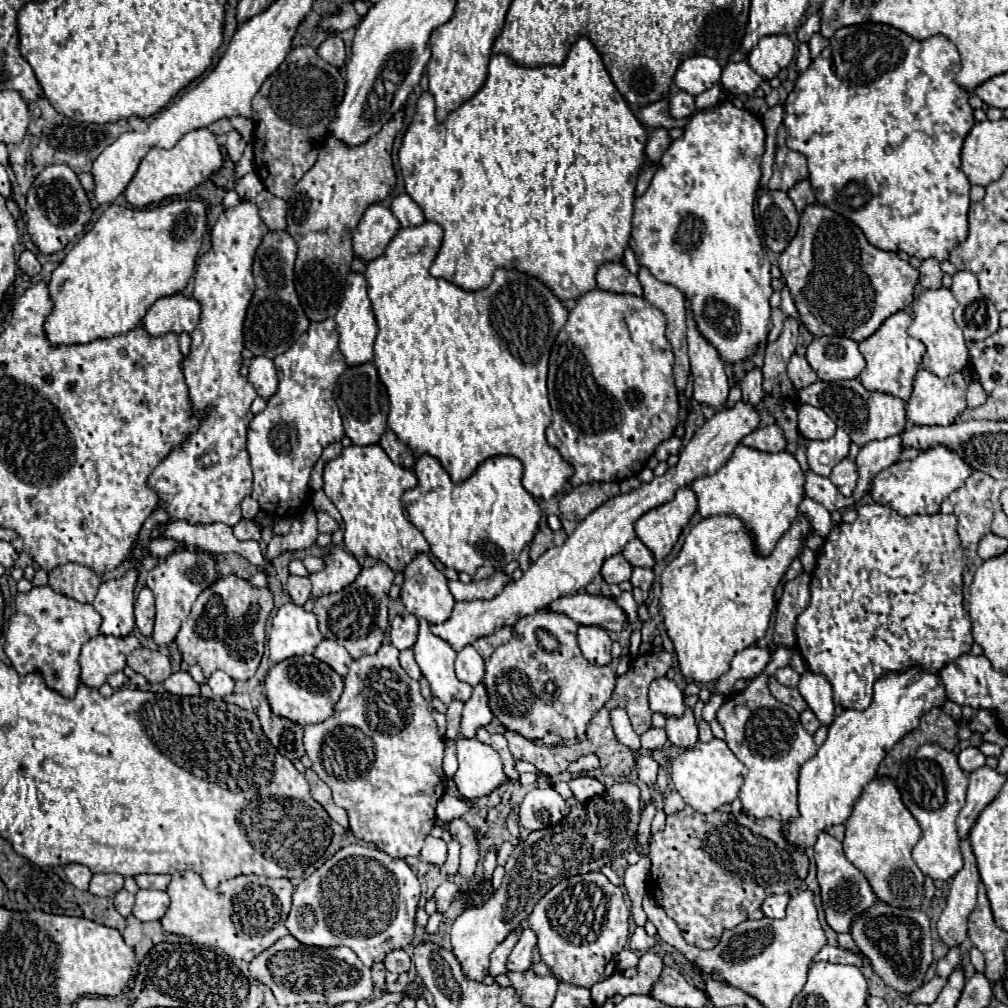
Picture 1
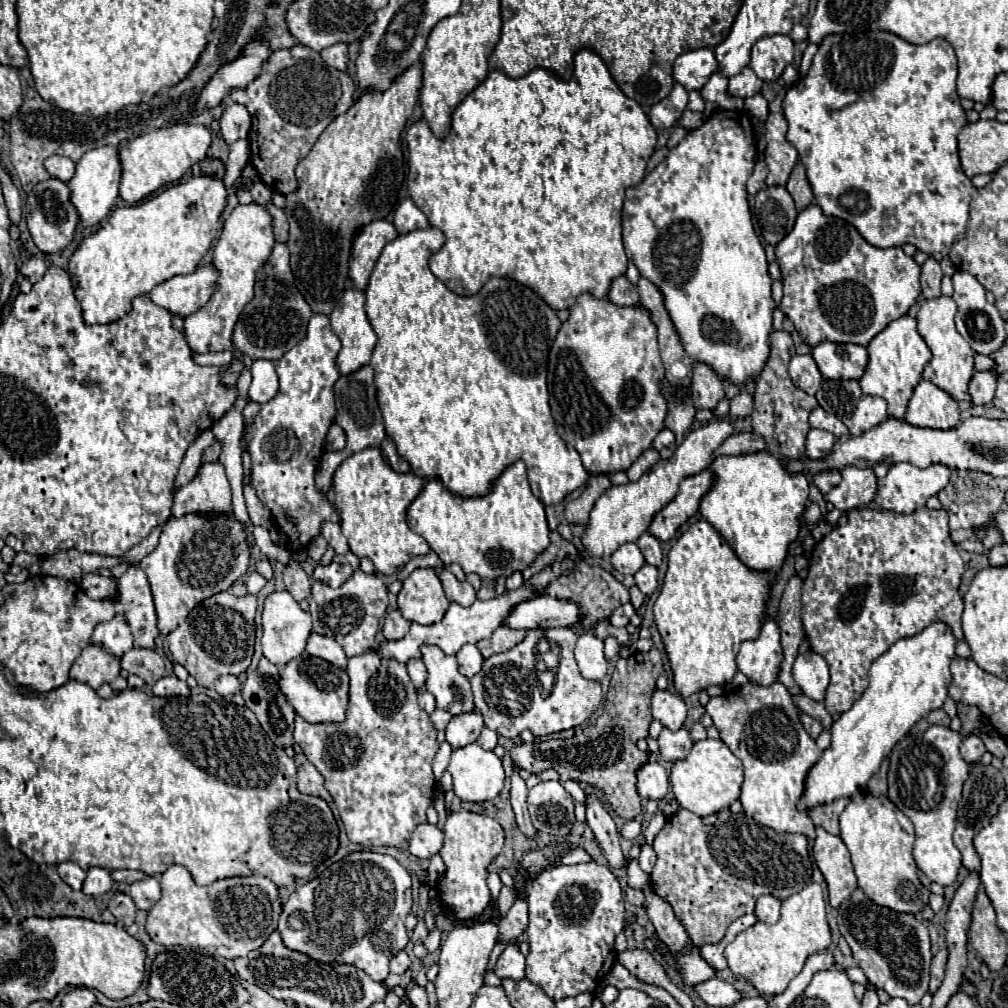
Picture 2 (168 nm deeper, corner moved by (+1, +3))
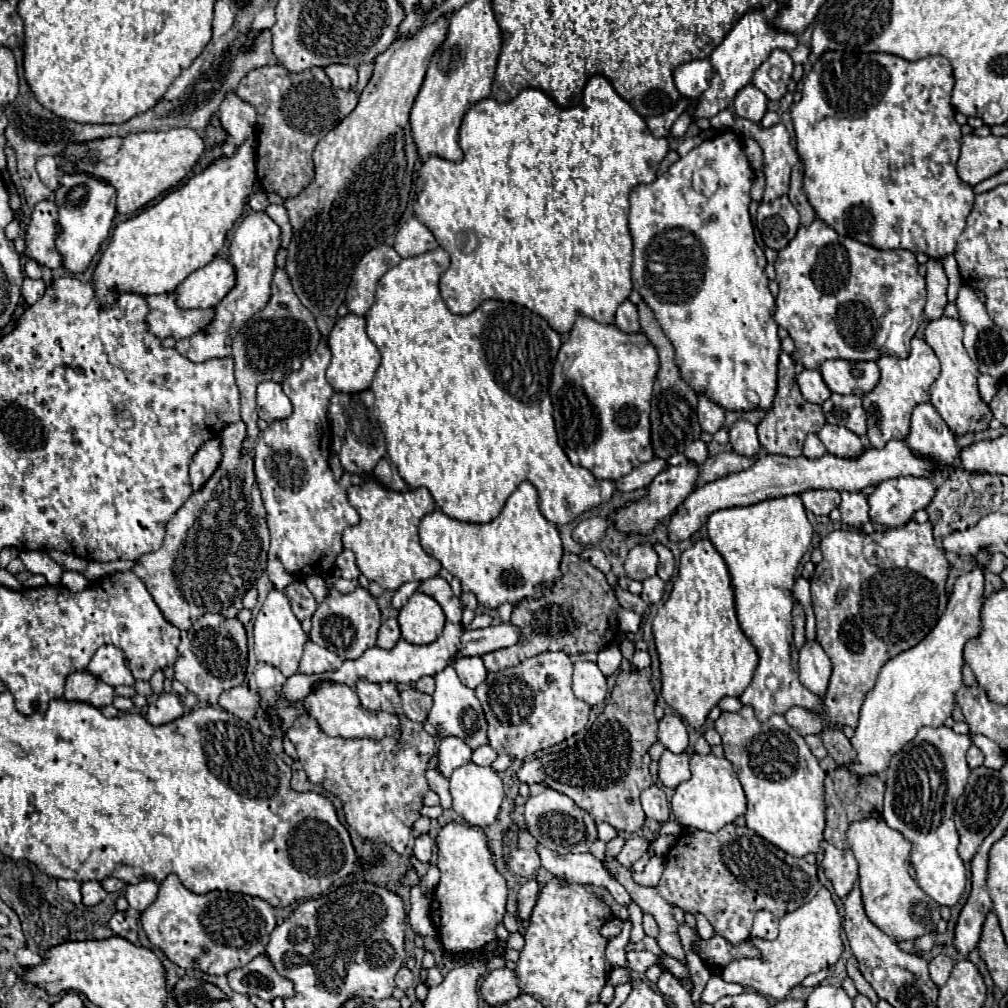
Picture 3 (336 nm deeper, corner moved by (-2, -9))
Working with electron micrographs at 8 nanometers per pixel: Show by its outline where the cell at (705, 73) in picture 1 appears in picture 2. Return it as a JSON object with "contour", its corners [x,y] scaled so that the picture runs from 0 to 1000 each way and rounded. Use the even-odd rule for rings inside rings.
{"contour":[[[695,48],[676,54],[668,63],[668,77],[682,89],[695,89],[697,83],[713,69],[707,48]]]}

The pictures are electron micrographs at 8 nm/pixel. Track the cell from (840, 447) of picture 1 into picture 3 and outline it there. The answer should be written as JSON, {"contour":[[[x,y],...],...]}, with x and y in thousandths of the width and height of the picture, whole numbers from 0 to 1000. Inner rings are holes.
{"contour":[[[804,431],[800,433],[800,438],[798,438],[798,452],[800,454],[813,454],[819,450],[819,444],[817,440],[812,437],[812,431]]]}

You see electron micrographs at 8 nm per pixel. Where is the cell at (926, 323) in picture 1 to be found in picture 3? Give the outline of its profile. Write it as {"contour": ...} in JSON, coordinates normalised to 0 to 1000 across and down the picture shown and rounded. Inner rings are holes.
{"contour":[[[938,313],[925,317],[919,323],[919,339],[923,341],[923,345],[927,347],[927,351],[935,361],[935,369],[923,387],[925,391],[923,399],[929,405],[929,409],[935,413],[935,417],[940,421],[942,429],[946,433],[956,433],[956,431],[968,431],[980,427],[982,425],[980,421],[986,413],[982,409],[982,403],[972,395],[970,379],[968,379],[970,363],[962,357],[958,345],[954,343],[954,321]]]}

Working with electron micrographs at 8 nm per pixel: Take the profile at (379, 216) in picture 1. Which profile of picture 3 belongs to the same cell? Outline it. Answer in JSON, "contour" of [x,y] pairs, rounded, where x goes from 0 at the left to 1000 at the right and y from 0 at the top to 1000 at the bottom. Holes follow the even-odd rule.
{"contour":[[[377,242],[375,246],[363,250],[363,254],[359,254],[359,258],[355,260],[343,290],[345,310],[353,313],[363,313],[363,310],[371,302],[371,290],[373,290],[375,278],[397,258],[399,256],[385,242]]]}

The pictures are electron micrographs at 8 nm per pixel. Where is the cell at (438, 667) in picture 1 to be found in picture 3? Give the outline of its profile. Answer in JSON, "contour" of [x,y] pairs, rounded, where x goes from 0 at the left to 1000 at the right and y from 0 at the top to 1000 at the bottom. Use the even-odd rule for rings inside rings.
{"contour":[[[444,659],[431,673],[433,673],[433,687],[429,690],[431,692],[431,700],[425,706],[425,716],[433,722],[435,730],[437,732],[452,730],[452,732],[460,734],[462,738],[466,738],[468,744],[472,744],[478,738],[484,738],[484,718],[482,718],[482,712],[480,712],[480,706],[478,706],[478,698],[472,692],[470,685],[462,683],[456,677],[456,673],[454,673],[454,669],[452,669],[448,659]],[[464,710],[466,710],[466,720],[464,720]],[[464,722],[466,722],[466,730],[464,730]]]}

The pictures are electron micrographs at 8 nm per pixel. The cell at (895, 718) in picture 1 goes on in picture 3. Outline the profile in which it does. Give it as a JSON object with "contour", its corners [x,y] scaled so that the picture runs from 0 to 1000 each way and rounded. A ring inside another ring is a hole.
{"contour":[[[972,544],[966,552],[968,563],[954,569],[946,577],[946,587],[940,593],[940,603],[933,611],[925,627],[907,643],[881,655],[871,669],[869,681],[859,690],[849,728],[843,734],[851,746],[851,754],[843,758],[843,764],[851,770],[873,768],[881,762],[883,752],[903,736],[913,720],[935,720],[942,712],[946,692],[954,681],[956,641],[960,635],[972,631],[972,605],[976,599],[976,565],[982,556],[982,548]]]}

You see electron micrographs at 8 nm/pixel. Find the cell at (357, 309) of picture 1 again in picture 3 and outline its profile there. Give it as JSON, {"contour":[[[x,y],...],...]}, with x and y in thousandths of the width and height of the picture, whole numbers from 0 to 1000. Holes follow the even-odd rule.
{"contour":[[[343,312],[341,315],[333,317],[329,329],[327,329],[327,347],[329,347],[329,359],[323,367],[323,377],[333,389],[359,389],[365,387],[371,375],[373,365],[377,363],[377,349],[371,343],[371,339],[363,333],[363,317],[361,313]]]}

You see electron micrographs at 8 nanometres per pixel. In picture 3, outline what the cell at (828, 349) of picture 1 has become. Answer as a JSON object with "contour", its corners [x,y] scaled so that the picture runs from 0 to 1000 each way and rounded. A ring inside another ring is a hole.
{"contour":[[[819,357],[813,365],[817,379],[829,391],[861,391],[873,377],[869,359],[843,359],[843,357]]]}

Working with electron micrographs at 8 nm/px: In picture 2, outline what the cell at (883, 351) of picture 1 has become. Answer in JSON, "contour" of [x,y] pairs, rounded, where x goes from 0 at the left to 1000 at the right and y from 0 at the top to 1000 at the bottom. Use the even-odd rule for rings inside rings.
{"contour":[[[894,313],[892,317],[886,317],[876,329],[872,329],[860,341],[860,349],[862,349],[862,359],[860,359],[858,371],[852,377],[856,389],[878,395],[882,401],[882,413],[896,415],[900,407],[900,399],[906,391],[906,385],[914,377],[916,363],[924,357],[924,347],[918,341],[918,337],[912,333],[908,315]]]}

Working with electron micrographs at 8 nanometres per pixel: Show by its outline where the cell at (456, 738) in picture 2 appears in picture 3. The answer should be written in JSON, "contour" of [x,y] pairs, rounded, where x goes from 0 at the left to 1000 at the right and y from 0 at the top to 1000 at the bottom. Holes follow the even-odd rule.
{"contour":[[[440,732],[437,734],[435,740],[435,764],[440,772],[444,772],[452,762],[456,762],[458,758],[464,758],[468,752],[468,744],[456,734],[456,732]]]}

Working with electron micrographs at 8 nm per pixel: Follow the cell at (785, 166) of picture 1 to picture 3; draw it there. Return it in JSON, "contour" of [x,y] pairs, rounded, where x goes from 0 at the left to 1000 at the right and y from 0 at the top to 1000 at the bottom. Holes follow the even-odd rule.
{"contour":[[[731,116],[727,130],[737,138],[748,137],[756,151],[758,151],[758,175],[760,175],[760,188],[756,200],[764,200],[772,194],[782,192],[784,183],[784,169],[792,161],[792,151],[786,145],[784,133],[778,123],[770,123],[764,127],[756,127],[744,119]]]}

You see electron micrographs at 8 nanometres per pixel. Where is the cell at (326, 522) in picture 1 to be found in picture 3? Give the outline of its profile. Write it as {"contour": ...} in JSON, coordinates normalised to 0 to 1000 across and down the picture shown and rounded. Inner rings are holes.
{"contour":[[[341,546],[341,548],[335,552],[335,556],[333,556],[333,565],[335,565],[335,569],[337,569],[339,573],[343,573],[343,575],[355,575],[355,571],[357,571],[357,565],[355,565],[355,562],[353,562],[351,550],[349,550],[347,546]]]}

